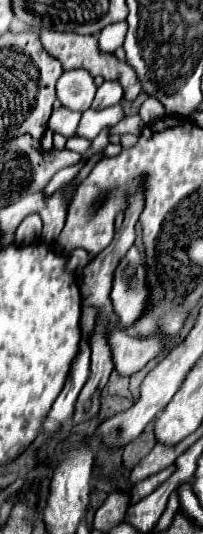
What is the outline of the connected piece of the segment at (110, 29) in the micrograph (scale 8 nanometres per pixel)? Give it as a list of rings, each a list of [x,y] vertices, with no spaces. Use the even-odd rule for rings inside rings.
[[[115,22],[113,26],[107,26],[99,34],[99,52],[103,52],[103,54],[115,54],[115,50],[119,46],[123,46],[125,32],[127,32],[127,22]]]

